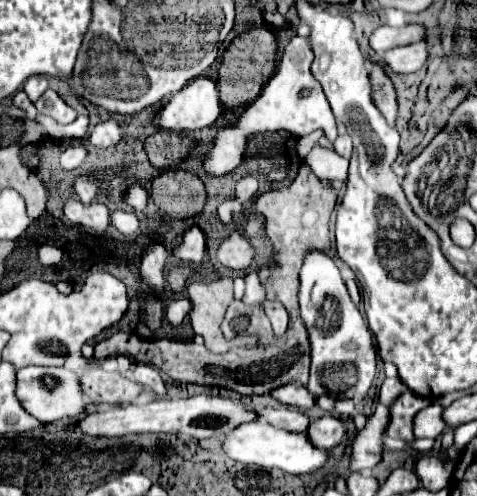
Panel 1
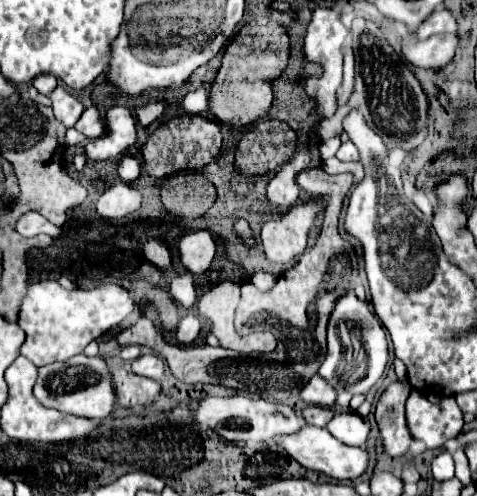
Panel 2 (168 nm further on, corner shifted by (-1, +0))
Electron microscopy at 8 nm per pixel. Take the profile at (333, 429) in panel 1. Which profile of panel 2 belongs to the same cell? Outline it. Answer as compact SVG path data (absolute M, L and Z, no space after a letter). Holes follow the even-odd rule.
M340 412L332 418L332 422L328 424L328 430L334 438L338 438L348 446L362 446L368 442L372 426L368 418L362 418L354 412Z

